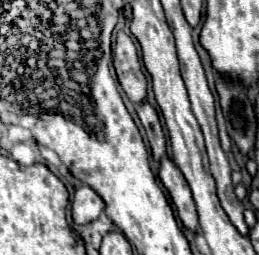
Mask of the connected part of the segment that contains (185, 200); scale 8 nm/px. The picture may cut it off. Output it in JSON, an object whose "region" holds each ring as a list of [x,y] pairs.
{"region":[[[162,157],[158,177],[164,183],[164,187],[168,189],[170,197],[172,197],[172,203],[176,205],[184,227],[190,229],[190,231],[196,231],[198,229],[198,215],[196,215],[194,199],[192,199],[190,187],[186,183],[184,175],[180,173],[180,169],[168,157]]]}

